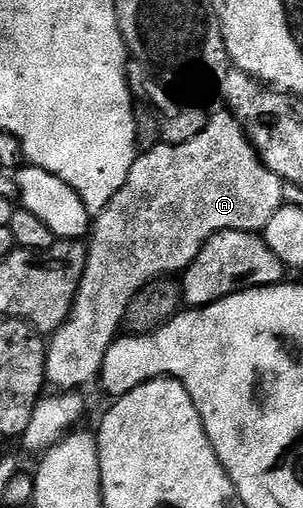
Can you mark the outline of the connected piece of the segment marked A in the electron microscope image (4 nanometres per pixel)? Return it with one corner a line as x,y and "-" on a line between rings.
220,110
209,115
207,125
203,129
203,133
199,133
199,137
191,137
191,141
183,141
182,143
160,142
155,147
142,150
138,154
137,160
131,165
131,173
127,177
127,181
123,181
123,189
119,189
119,193
115,193
115,197
111,197
111,201
107,201
105,208
95,217
95,222
91,227
91,234
87,239
85,272
81,278
80,285
77,287
77,296
73,299
73,308
69,311
69,316
65,319
63,326
58,331
52,332
51,338
47,343
45,381
50,388
55,387
53,389
61,393
76,392
78,389
83,389
81,387
87,386
92,379
94,382
100,376
101,366
107,357
107,349
113,344
113,340
118,338
119,332
122,330
125,314
127,313
127,305
148,283
153,282
154,279
173,277
178,273
184,272
185,268
191,265
191,261
195,261
195,257
199,257
199,249
203,249
203,245
215,233
220,231
264,232
267,221
271,221
271,217
275,217
275,213
286,202
286,184
278,175
271,173
271,169
267,169
265,162
257,156
257,150
253,148
249,135
245,132
245,128
241,126
238,119
229,110

